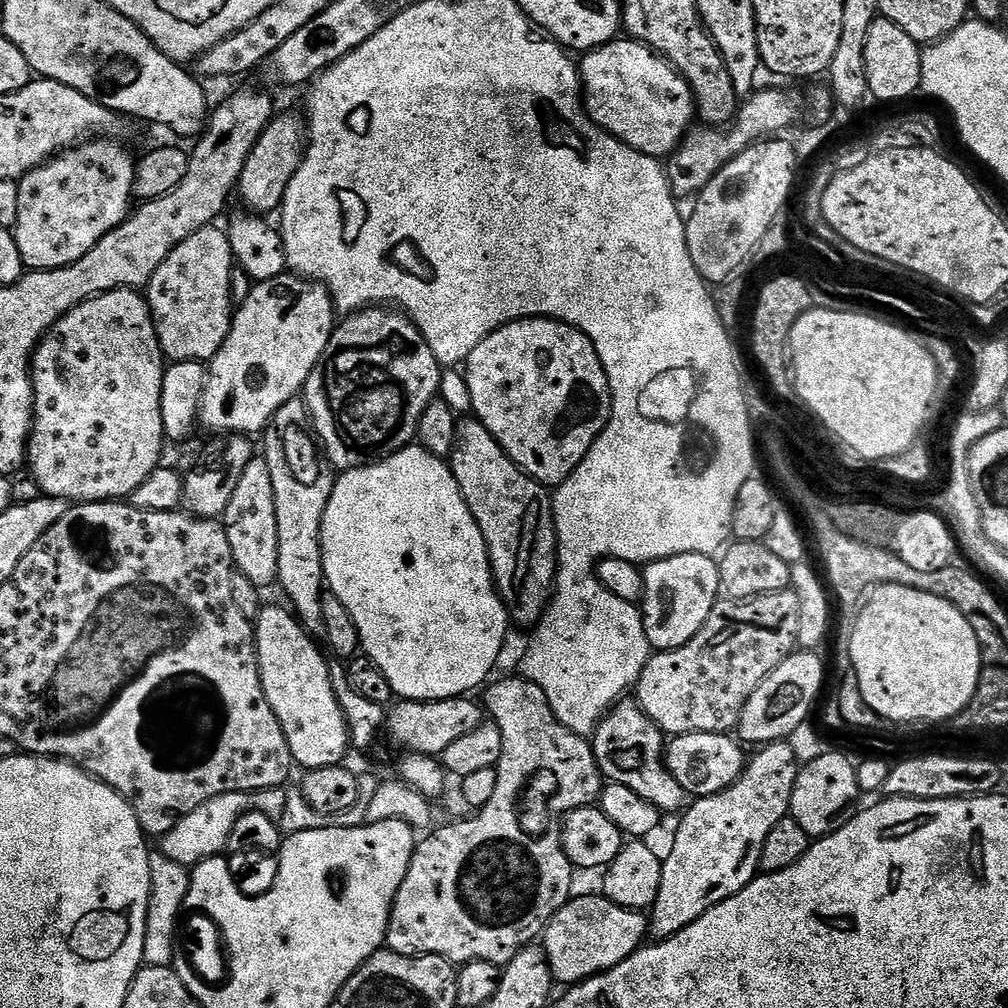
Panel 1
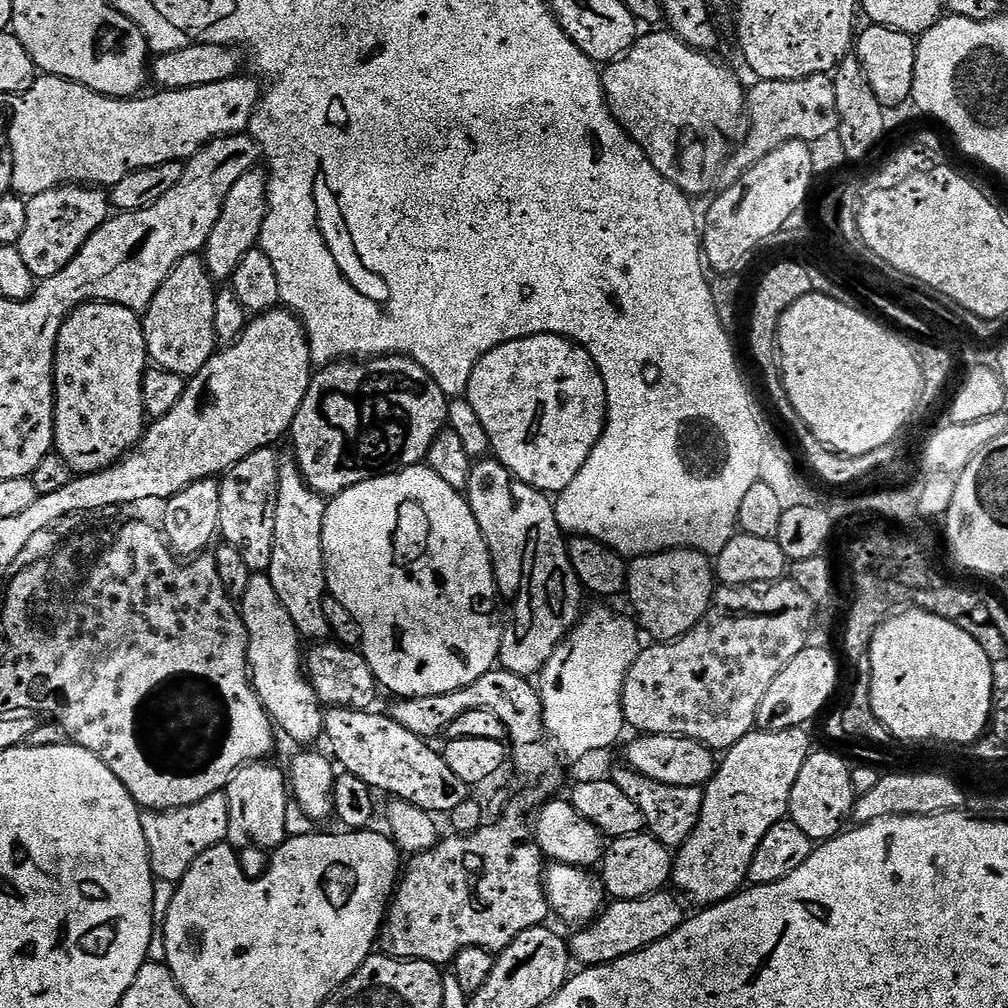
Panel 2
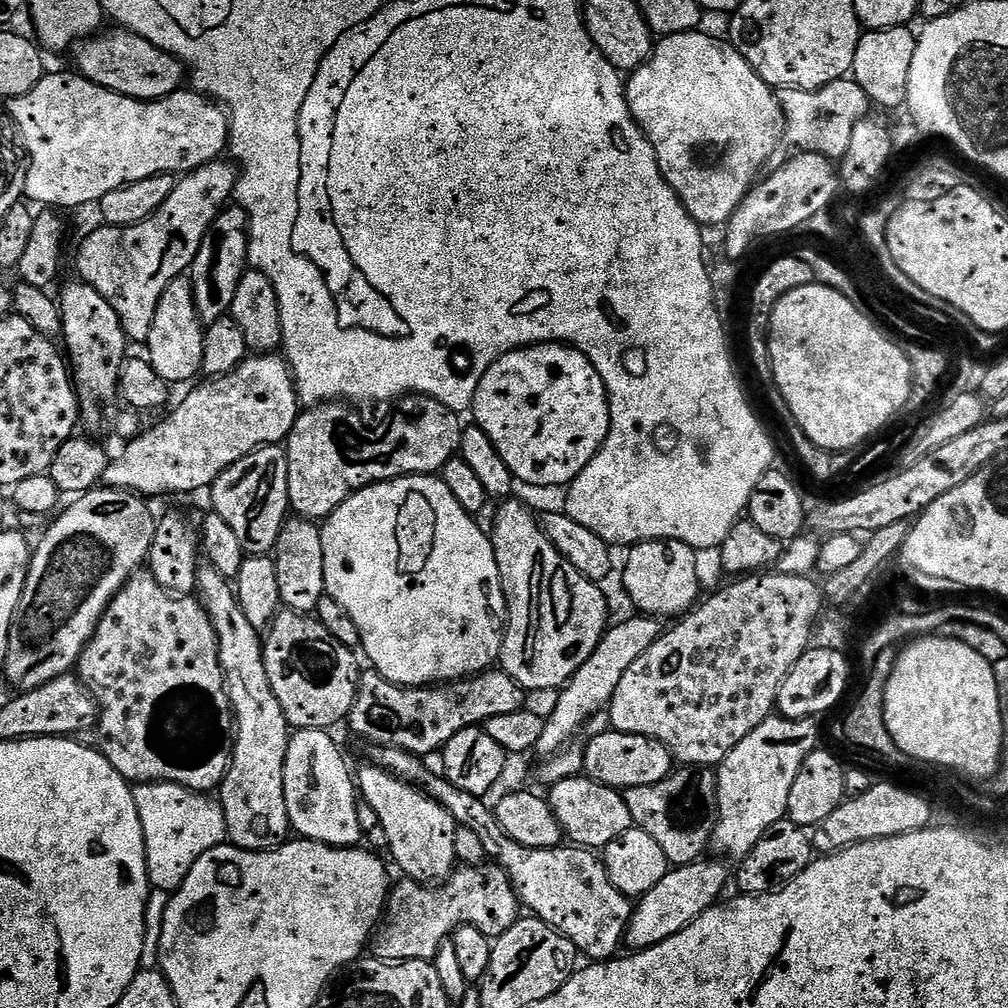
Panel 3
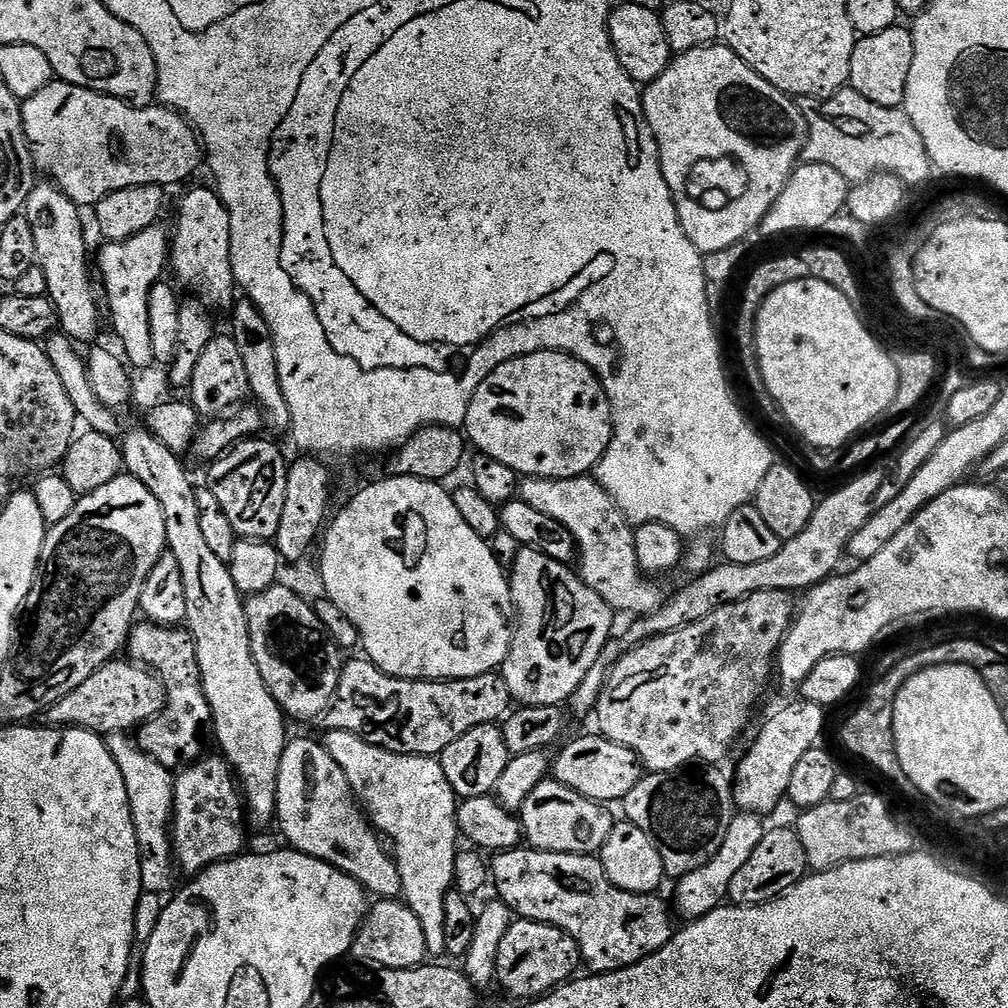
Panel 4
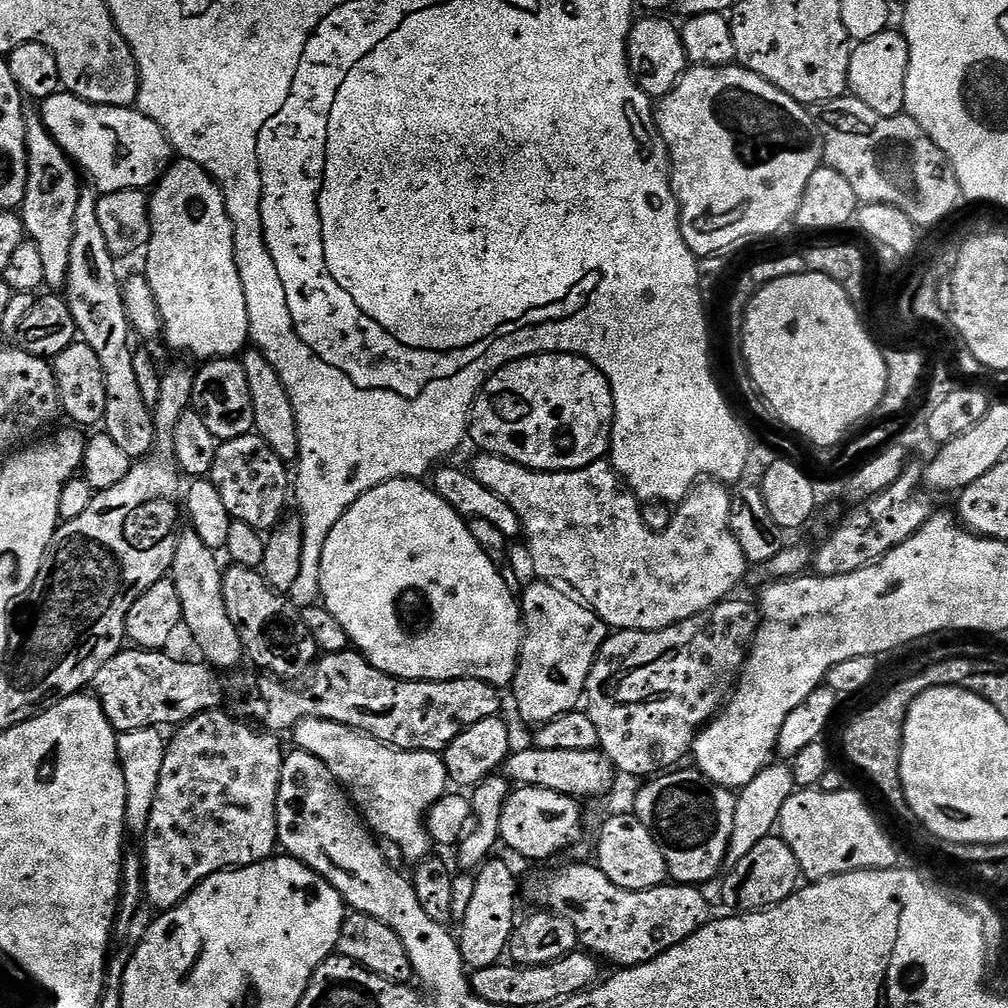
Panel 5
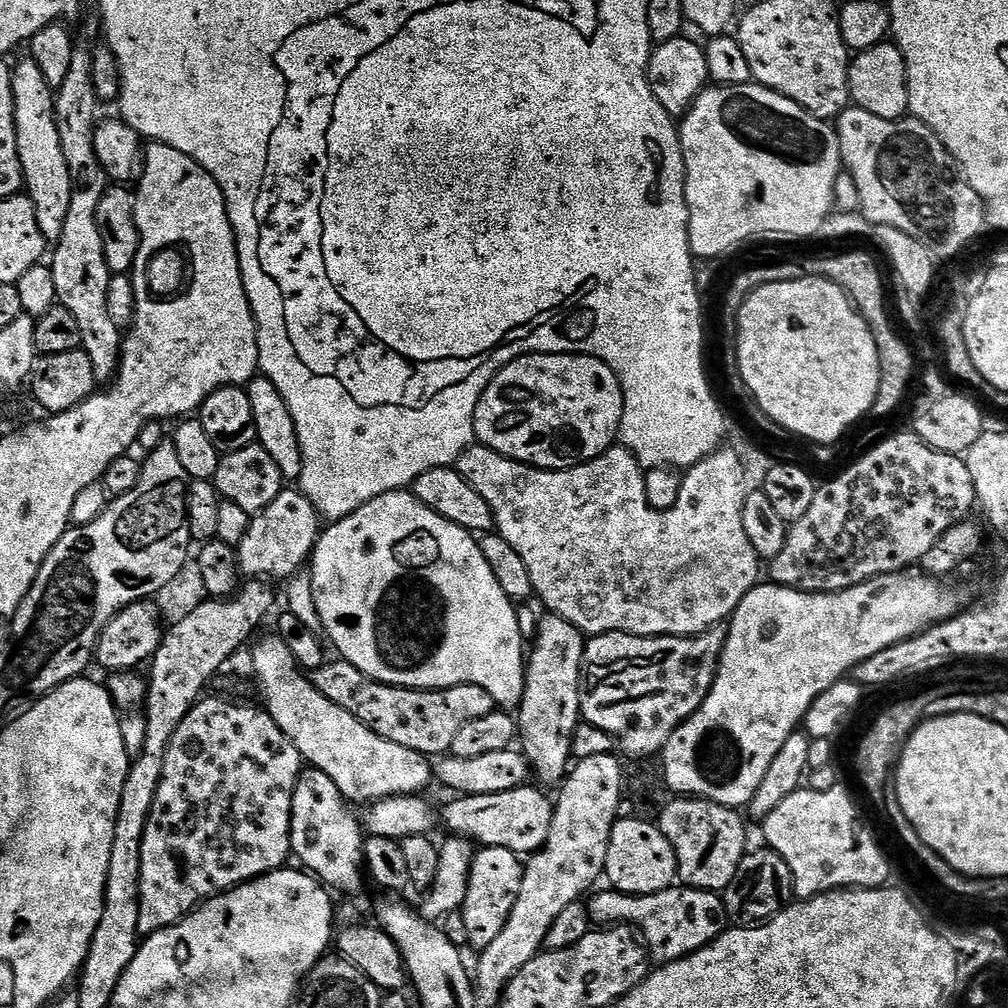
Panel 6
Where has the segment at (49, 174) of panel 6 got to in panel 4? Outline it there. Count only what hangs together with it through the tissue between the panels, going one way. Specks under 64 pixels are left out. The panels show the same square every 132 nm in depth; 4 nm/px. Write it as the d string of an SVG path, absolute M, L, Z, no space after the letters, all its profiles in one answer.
M38 182L32 187L31 194L28 195L26 215L34 230L36 262L46 278L46 295L51 300L60 319L59 331L73 338L85 336L86 339L92 340L100 328L100 310L102 314L102 308L101 305L100 308L96 305L96 296L92 293L94 272L93 269L92 272L88 269L88 240L84 237L84 220L80 217L80 212L82 212L81 205L75 204L62 189L52 182Z

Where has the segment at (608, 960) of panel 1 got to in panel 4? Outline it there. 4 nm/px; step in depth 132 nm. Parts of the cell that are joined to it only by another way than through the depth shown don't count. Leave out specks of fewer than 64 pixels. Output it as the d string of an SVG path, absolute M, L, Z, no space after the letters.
M737 811L730 822L730 830L726 830L726 839L723 840L718 854L714 854L714 858L710 858L706 866L679 877L675 881L676 904L674 900L674 908L679 915L681 912L685 916L683 918L685 921L701 920L706 914L710 914L728 900L730 882L734 882L738 870L742 870L742 865L750 859L750 854L754 854L758 842L762 842L766 824L760 820L763 819L757 813Z

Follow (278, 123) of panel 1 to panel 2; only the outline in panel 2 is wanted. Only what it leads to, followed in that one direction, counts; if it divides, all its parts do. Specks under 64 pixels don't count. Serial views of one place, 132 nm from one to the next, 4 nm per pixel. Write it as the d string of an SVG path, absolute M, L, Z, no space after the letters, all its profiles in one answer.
M257 166L234 182L230 194L226 194L222 214L218 214L218 222L214 222L214 230L210 230L210 238L204 243L202 259L213 281L231 281L234 270L238 270L238 262L242 262L249 250L257 247L267 213L268 174L263 167Z

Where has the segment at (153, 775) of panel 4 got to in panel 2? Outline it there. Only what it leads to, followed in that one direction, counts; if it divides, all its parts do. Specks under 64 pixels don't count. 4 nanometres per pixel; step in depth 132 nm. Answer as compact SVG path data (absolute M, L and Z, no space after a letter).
M224 792L210 794L194 806L182 806L169 812L141 811L142 834L146 834L146 846L150 850L150 866L156 880L165 880L179 885L180 880L194 866L194 862L206 850L228 839L230 826L230 806Z

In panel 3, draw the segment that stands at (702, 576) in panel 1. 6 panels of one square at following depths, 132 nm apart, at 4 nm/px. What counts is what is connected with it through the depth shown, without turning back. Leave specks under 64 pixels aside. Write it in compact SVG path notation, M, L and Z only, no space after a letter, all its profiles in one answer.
M651 540L645 544L633 544L627 552L624 588L637 613L657 618L680 618L697 607L701 599L700 568L696 565L697 549L677 540Z

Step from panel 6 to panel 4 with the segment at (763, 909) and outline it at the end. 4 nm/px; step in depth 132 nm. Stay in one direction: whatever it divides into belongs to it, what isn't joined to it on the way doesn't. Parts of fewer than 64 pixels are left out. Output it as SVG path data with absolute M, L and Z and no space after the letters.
M769 827L754 854L750 854L750 859L742 865L742 870L738 870L734 882L730 882L728 900L734 904L765 904L790 891L809 872L806 850L802 850L802 838L798 838L795 827Z

